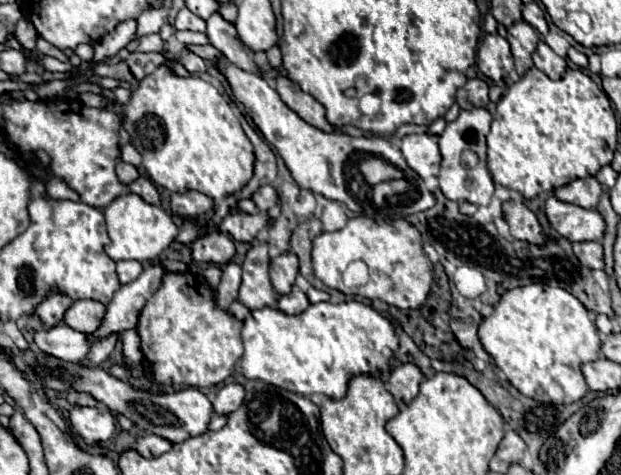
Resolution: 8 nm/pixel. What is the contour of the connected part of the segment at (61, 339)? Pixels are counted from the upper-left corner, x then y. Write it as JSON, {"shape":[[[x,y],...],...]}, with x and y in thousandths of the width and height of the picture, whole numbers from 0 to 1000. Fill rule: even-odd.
{"shape":[[[106,682],[58,699],[55,720],[71,745],[81,745],[103,762],[129,762],[138,754],[145,737],[145,720],[138,703],[122,699]]]}

